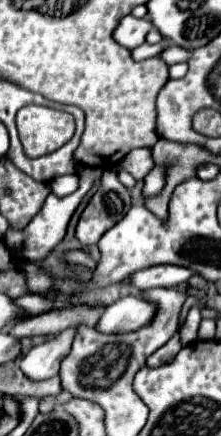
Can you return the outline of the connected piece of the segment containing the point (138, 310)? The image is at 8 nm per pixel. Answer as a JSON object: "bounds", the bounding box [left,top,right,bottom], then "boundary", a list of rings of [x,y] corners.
{"bounds":[97,297,157,333],"boundary":[[[123,297],[107,307],[103,321],[99,321],[97,331],[103,333],[129,333],[137,331],[153,321],[157,315],[157,305],[145,301],[143,297]]]}

